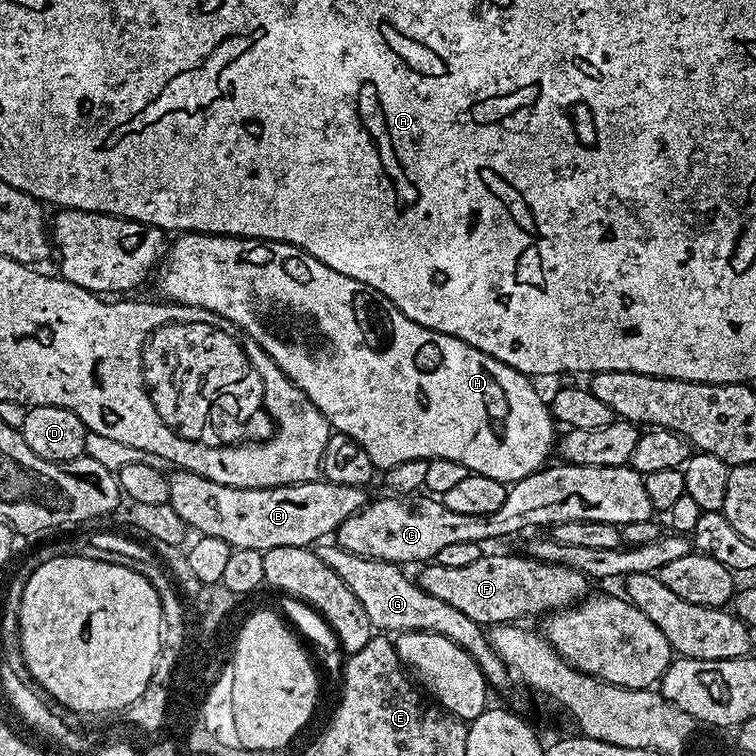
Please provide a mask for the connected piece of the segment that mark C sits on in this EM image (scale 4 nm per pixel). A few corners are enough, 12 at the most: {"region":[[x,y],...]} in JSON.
{"region":[[549,463],[494,514],[431,494],[373,499],[342,522],[350,554],[409,566],[454,542],[562,522],[653,519],[628,464]]}

